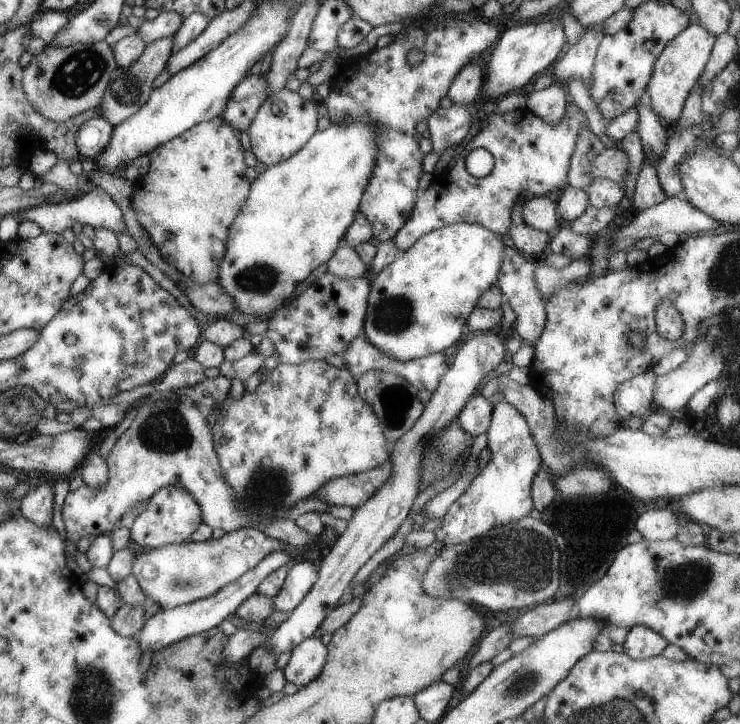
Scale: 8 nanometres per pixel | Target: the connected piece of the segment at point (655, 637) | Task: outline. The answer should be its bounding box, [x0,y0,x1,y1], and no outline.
[623,625,669,659]

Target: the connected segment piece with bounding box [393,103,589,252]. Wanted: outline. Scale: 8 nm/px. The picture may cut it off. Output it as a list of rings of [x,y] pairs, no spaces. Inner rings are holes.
[[[572,103],[566,106],[564,118],[556,126],[544,122],[527,107],[490,115],[482,122],[476,136],[466,146],[456,150],[452,170],[444,170],[426,190],[419,192],[408,220],[393,238],[396,248],[404,252],[423,234],[458,223],[483,226],[492,230],[492,234],[508,240],[508,232],[513,225],[512,206],[516,206],[518,198],[524,198],[526,202],[534,196],[546,197],[546,194],[563,190],[569,185],[570,159],[582,126],[589,126],[588,118],[580,106]],[[476,147],[488,150],[495,162],[490,174],[478,178],[465,169],[465,158]]]

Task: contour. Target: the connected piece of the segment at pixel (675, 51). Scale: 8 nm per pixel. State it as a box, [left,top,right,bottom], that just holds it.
[645,22,717,124]

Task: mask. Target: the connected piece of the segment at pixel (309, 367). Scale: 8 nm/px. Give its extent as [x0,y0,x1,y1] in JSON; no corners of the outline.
[211,360,391,526]

